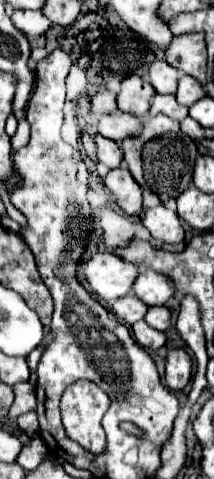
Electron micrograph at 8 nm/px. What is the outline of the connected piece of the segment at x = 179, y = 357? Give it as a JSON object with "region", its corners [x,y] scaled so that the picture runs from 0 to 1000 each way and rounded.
{"region":[[[808,729],[780,741],[771,795],[799,816],[855,816],[893,791],[893,749],[855,729]]]}

